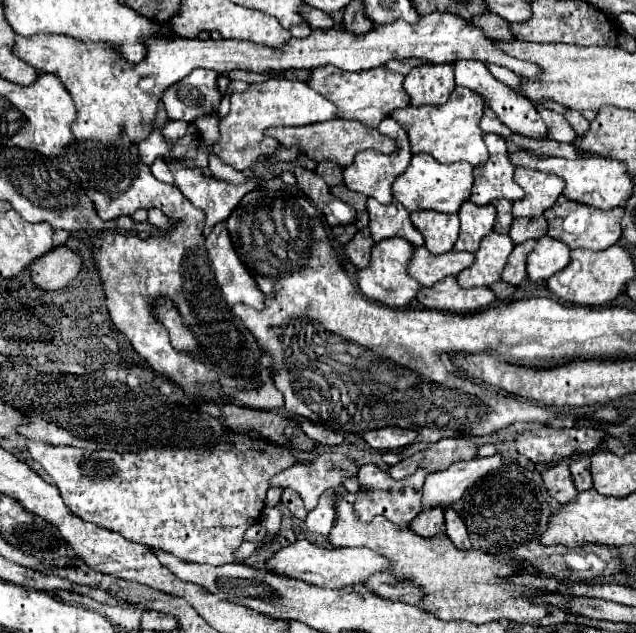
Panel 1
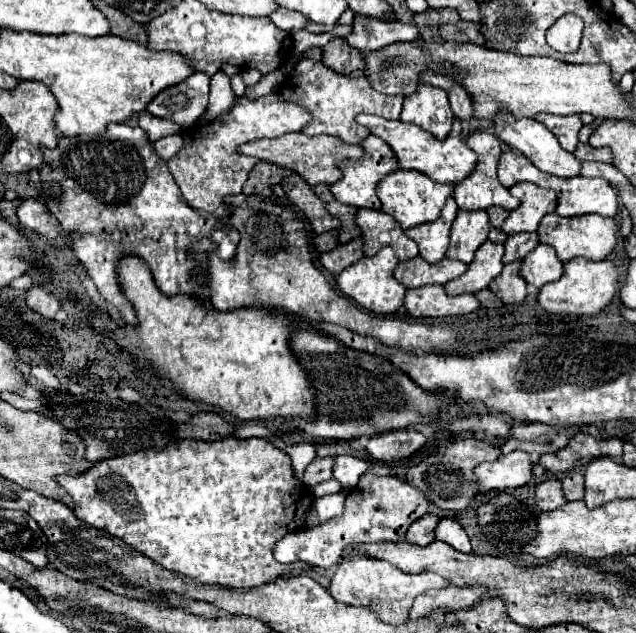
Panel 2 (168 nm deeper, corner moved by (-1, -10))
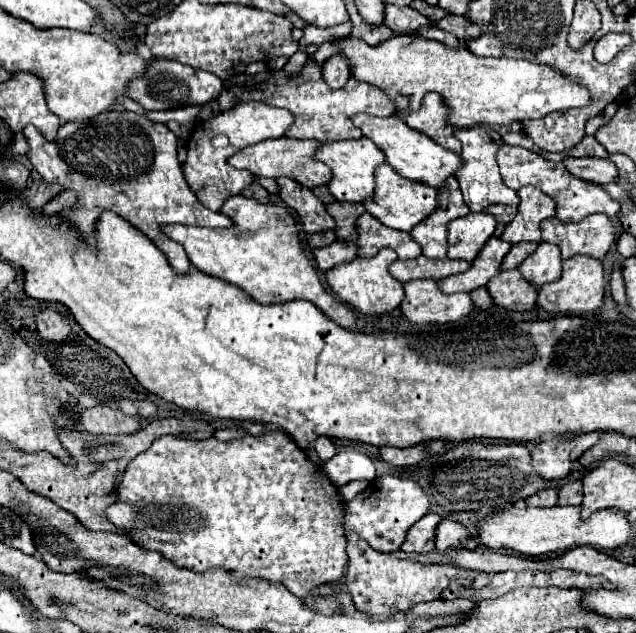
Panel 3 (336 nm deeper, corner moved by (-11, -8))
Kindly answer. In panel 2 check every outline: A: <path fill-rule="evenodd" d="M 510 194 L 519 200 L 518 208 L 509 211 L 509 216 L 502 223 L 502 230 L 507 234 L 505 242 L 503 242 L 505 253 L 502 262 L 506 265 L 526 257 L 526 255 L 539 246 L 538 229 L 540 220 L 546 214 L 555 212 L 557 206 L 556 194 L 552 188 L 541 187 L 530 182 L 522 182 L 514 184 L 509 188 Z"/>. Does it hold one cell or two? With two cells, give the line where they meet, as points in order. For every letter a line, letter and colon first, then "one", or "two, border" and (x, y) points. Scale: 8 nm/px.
A: two, border (534, 231), (520, 231), (507, 236)

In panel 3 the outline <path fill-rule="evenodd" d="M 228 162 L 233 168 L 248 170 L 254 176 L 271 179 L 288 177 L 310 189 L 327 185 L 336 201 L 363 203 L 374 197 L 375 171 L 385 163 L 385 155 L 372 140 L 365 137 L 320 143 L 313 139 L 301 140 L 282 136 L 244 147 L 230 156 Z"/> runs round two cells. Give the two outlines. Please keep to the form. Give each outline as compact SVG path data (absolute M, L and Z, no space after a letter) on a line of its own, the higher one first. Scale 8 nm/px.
M282 136L244 147L233 156L230 156L228 162L233 168L248 170L254 176L271 179L288 177L291 180L295 180L296 183L312 189L316 186L327 185L328 181L332 179L332 170L324 164L324 161L316 159L315 156L322 145L323 143L320 143L318 140L301 140Z
M360 137L323 143L315 156L316 159L324 161L324 164L332 170L332 179L328 181L327 187L336 201L363 203L374 197L375 171L378 166L385 163L385 155L376 144L372 143L372 140Z

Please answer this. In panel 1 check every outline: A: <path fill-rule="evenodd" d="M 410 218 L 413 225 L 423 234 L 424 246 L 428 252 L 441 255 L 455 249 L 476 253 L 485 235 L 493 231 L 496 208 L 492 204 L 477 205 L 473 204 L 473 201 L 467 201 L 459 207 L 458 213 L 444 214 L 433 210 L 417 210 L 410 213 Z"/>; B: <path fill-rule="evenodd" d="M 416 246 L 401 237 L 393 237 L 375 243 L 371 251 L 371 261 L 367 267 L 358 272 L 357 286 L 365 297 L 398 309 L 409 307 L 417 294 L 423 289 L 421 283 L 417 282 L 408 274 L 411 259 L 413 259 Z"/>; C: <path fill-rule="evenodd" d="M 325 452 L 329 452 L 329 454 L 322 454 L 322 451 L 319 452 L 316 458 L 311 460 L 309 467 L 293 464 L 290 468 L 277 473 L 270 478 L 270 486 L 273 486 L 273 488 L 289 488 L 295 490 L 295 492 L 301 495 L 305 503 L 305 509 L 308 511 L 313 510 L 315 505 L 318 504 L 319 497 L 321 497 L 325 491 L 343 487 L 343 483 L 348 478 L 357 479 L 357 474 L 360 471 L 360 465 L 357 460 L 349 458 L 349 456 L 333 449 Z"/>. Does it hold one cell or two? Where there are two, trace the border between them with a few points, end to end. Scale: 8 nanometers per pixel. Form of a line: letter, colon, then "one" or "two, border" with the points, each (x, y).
A: two, border (458, 213), (459, 231), (454, 241), (454, 248)
B: one
C: one

